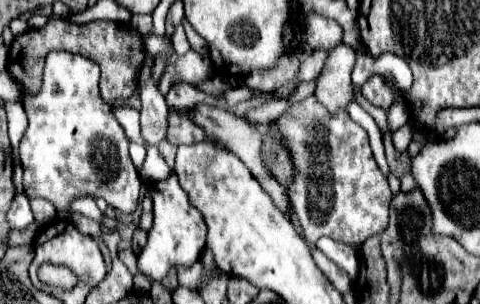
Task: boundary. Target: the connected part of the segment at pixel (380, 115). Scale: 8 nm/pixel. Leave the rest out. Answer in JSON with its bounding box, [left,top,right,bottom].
[357,88,389,132]

